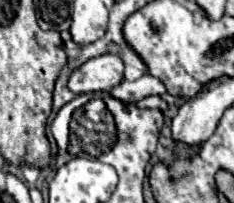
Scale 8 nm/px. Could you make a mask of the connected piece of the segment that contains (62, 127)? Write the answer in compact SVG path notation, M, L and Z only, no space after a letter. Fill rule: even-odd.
M82 94L78 95L76 99L72 99L69 103L66 103L60 111L58 111L58 115L56 115L56 119L54 119L54 123L52 123L52 135L54 135L54 139L56 139L56 143L58 143L58 152L60 153L60 149L68 149L68 133L70 133L70 119L72 119L72 115L74 115L74 111L78 109L78 107L82 107L84 103L88 103L90 101L91 95Z

